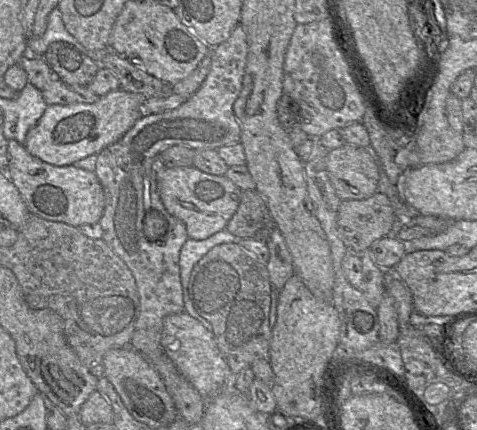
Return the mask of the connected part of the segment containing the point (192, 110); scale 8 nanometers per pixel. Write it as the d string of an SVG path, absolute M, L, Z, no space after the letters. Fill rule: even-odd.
M238 24L223 43L211 48L211 66L201 87L178 108L149 116L142 116L115 143L107 146L97 154L95 174L103 188L105 208L99 224L102 228L102 239L131 271L140 298L140 311L130 347L145 358L158 358L164 353L161 346L163 320L166 316L184 311L183 292L181 286L179 256L183 244L188 239L185 224L170 215L165 209L152 171L154 158L171 146L182 145L193 150L214 149L240 142L241 127L234 114L233 105L238 98L246 67L248 44L246 33ZM155 210L162 214L168 222L165 236L156 242L149 241L143 232L145 214Z

